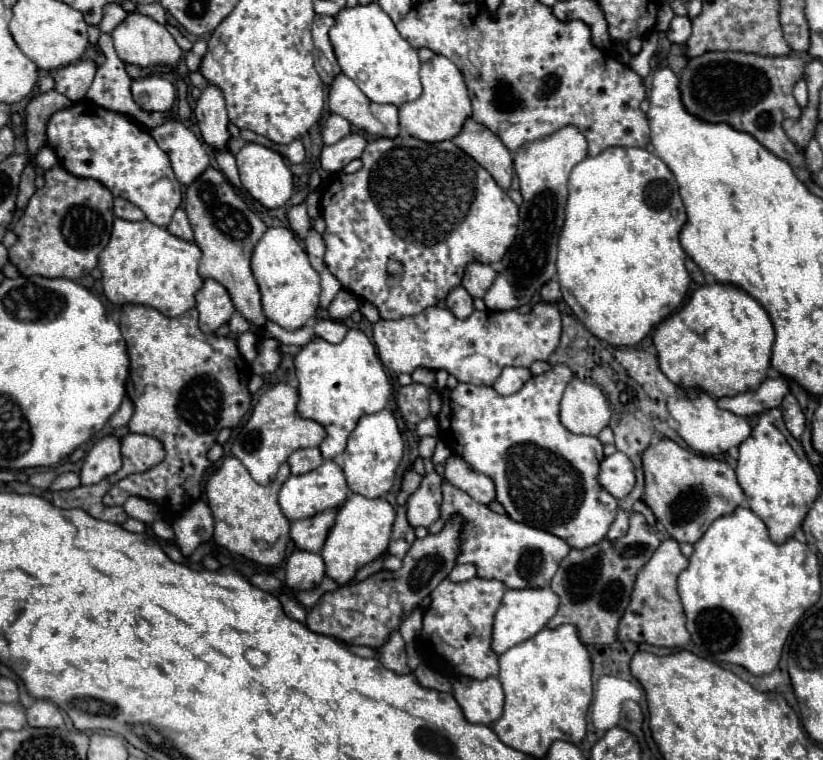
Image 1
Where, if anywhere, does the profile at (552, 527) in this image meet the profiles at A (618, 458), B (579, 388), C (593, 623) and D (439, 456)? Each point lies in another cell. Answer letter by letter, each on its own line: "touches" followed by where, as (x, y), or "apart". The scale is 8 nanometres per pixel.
A: touches (600, 483)
B: touches (560, 419)
C: touches (588, 546)
D: touches (446, 444)

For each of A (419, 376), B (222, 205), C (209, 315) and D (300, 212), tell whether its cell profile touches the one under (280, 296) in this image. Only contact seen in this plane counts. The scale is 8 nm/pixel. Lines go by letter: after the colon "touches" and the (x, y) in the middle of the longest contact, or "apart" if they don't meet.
A: apart
B: touches (255, 278)
C: apart
D: touches (294, 233)

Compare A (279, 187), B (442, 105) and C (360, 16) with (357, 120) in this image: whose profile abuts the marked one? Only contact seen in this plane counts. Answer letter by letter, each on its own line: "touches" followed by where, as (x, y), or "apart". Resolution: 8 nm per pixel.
A: apart
B: touches (398, 120)
C: touches (365, 94)

